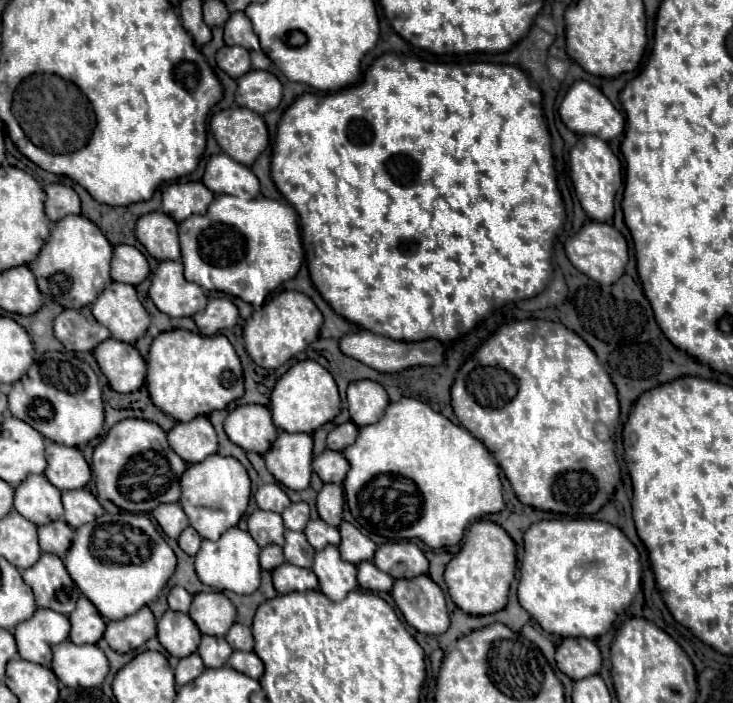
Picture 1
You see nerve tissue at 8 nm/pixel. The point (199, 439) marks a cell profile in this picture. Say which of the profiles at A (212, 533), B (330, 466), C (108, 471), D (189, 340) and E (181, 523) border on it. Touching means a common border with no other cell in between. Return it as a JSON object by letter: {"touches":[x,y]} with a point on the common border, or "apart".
{"A":{"touches":[202,460]},"B":"apart","C":{"touches":[174,450]},"D":{"touches":[192,418]},"E":"apart"}

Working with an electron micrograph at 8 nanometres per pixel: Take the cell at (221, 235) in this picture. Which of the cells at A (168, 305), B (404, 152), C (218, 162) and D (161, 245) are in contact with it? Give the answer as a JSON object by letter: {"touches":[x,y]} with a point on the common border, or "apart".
{"A":{"touches":[192,281]},"B":{"touches":[299,227]},"C":{"touches":[237,195]},"D":{"touches":[179,241]}}

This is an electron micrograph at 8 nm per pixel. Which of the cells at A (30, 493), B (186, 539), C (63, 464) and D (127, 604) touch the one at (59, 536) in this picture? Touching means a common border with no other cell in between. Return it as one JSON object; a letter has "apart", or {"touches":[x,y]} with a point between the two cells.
{"A":{"touches":[50,522]},"B":"apart","C":"apart","D":{"touches":[70,544]}}

